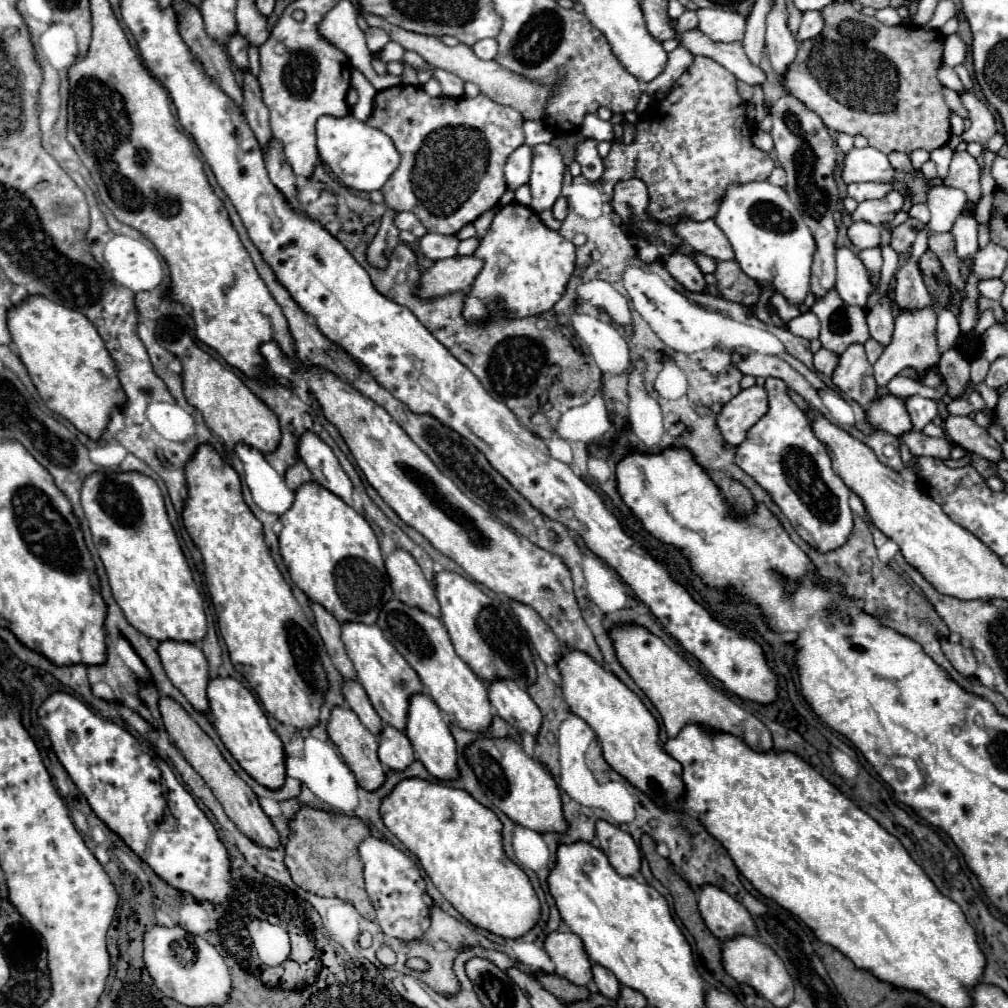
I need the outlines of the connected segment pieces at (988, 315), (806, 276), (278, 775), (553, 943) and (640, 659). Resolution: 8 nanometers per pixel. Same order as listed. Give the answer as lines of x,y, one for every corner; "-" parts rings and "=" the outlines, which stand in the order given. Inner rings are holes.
988,310
981,315
974,330
978,333
978,335
982,335
982,333
984,333
986,329
990,328
995,323
996,320
993,313
990,310
=
768,181
730,185
714,221
726,233
736,253
736,261
748,277
774,287
790,305
802,305
804,297
810,293
810,269
816,241
804,223
802,213
782,187
770,185
=
214,677
208,681
206,693
210,705
206,713
210,715
210,721
214,723
214,729
220,735
226,749
254,781
268,789
278,789
282,785
282,777
286,777
286,753
280,737
272,731
264,709
258,705
250,689
234,677
=
552,931
544,939
544,951
548,953
550,961
554,963
554,971
576,983
588,985
592,981
590,973
590,959
582,949
582,941
572,931
=
616,623
610,627
610,639
614,643
620,665
662,715
668,737
674,737
688,723
698,723
706,729
734,733
756,751
772,749
772,735
764,727
764,723
732,703
724,693
710,687
698,671
694,671
678,653
674,653
660,637
650,633
646,627
634,623

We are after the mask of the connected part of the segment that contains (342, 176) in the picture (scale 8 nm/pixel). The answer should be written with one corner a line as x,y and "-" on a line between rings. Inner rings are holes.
354,115
346,117
320,117
316,123
316,145
320,159
332,169
332,173
350,189
356,191
376,191
382,189
386,179
394,173
400,163
398,149
382,131
368,127

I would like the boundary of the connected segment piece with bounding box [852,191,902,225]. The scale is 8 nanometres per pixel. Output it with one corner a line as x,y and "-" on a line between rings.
892,191
881,200
860,201
852,213
852,221
866,221
872,225
880,225
882,221
892,221
896,211
902,207
902,201
896,201

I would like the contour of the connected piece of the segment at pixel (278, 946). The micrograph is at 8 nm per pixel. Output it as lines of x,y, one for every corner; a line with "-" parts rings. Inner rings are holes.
248,913
248,933
254,949
258,951
260,961
266,967
278,967
290,959
292,953
290,935
280,925
268,923

